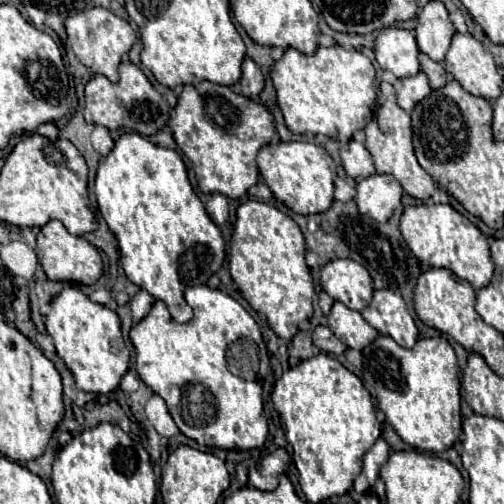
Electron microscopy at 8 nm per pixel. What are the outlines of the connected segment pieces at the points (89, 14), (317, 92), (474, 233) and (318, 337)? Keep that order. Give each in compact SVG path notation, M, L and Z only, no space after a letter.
M93 7L93 9L79 11L71 17L67 17L65 29L67 29L69 43L71 43L77 59L85 67L89 67L95 75L105 75L111 83L117 83L119 81L117 65L121 63L121 57L131 49L131 45L135 43L135 37L137 37L133 27L125 19L113 15L111 11L107 11L103 7Z
M339 45L333 47L319 47L313 55L303 55L297 49L287 49L285 55L273 63L271 79L277 91L277 105L283 111L287 129L291 133L323 133L331 139L347 143L355 131L363 129L369 119L373 119L373 105L377 99L375 91L375 67L361 51L347 51Z
M439 203L405 207L399 227L405 241L409 243L409 249L417 255L419 261L429 263L431 267L451 269L459 279L469 281L475 289L483 289L489 285L495 265L491 261L485 235L451 205Z
M323 325L315 327L315 331L313 331L313 343L315 343L323 353L329 353L329 355L341 355L341 353L347 349L347 345L343 345L343 343L333 335L333 331L331 331L329 327L323 327Z

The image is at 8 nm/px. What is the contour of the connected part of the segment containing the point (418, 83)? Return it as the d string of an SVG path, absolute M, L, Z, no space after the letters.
M419 71L415 77L397 79L393 83L393 87L397 91L397 103L405 111L411 111L421 99L425 99L431 93L429 79L427 79L427 75L423 71Z

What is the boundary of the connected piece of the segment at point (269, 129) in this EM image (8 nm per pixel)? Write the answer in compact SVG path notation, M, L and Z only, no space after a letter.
M185 85L175 105L175 117L169 121L179 149L193 163L201 193L221 193L229 199L239 199L251 185L259 181L255 163L257 151L273 141L273 115L265 105L235 93L225 85Z

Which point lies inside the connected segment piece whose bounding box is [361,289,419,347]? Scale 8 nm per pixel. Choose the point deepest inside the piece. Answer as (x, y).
(387, 313)

